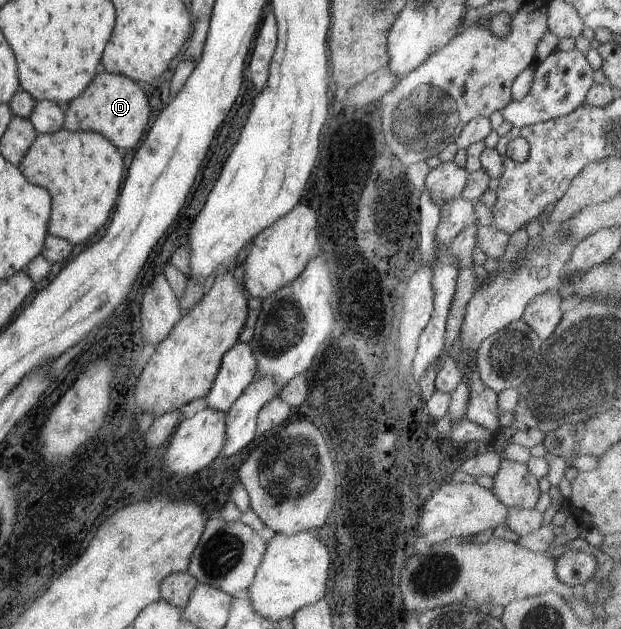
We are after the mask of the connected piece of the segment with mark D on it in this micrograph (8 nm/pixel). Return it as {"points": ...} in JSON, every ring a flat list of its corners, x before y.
{"points":[[99,72,91,80,91,84,88,84,81,94,70,100,64,107,66,113,63,129,71,132,89,132,89,130,99,132,101,136,111,140,111,144,125,150,135,148,143,140,149,114,151,114,143,85,127,76,117,76,109,72]]}

